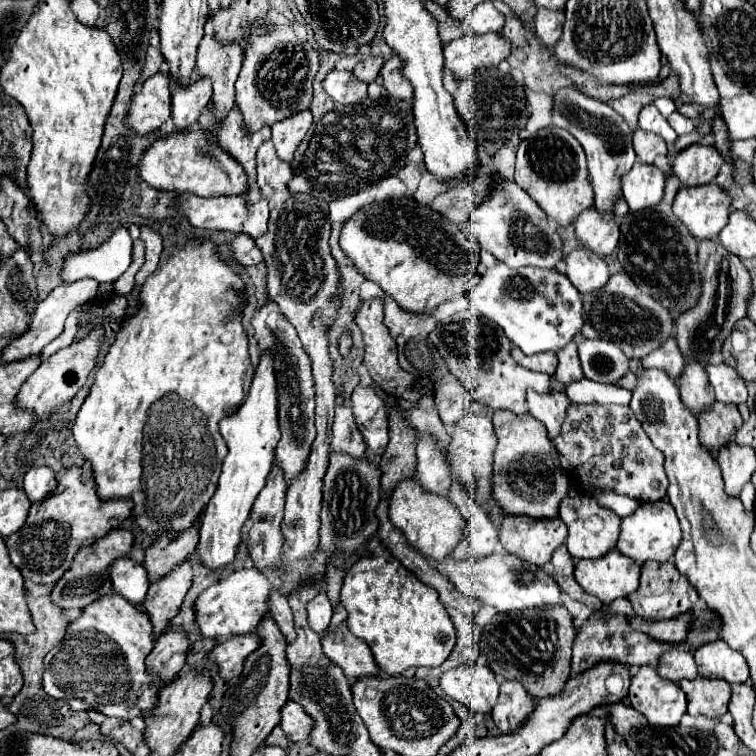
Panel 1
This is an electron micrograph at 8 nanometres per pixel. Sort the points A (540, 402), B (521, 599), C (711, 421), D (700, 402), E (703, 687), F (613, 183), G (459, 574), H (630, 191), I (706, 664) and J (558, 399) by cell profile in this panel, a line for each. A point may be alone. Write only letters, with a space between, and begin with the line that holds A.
A J
B G
C
D
E
F
H
I

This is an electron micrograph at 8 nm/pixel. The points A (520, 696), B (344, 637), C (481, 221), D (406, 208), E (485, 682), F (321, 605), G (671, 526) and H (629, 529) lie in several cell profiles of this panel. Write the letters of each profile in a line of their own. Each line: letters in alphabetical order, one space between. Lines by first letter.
A
B
C
D
E
F
G H

